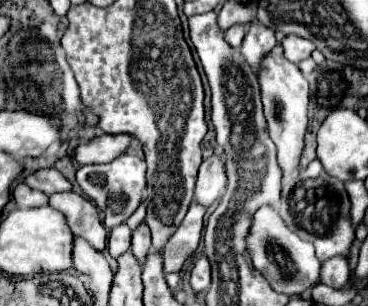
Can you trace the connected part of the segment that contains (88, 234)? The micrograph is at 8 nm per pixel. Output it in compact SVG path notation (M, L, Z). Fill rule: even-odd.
M54 193L50 195L50 205L62 211L68 219L70 231L76 237L88 241L96 251L104 251L106 247L106 229L102 225L98 207L78 193Z

